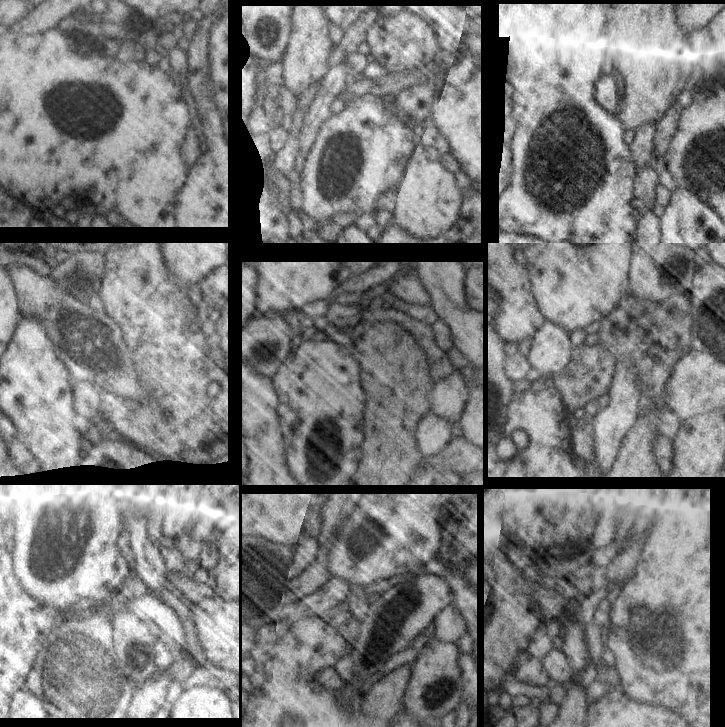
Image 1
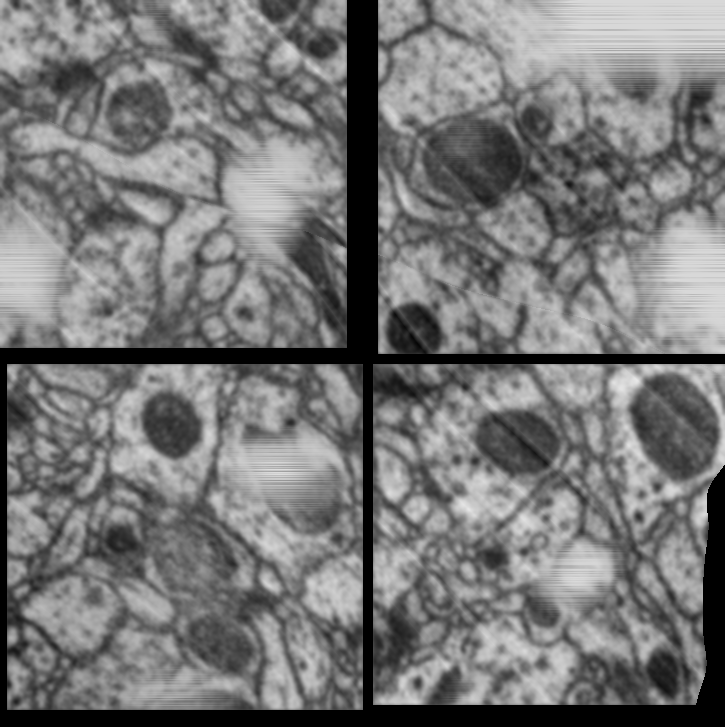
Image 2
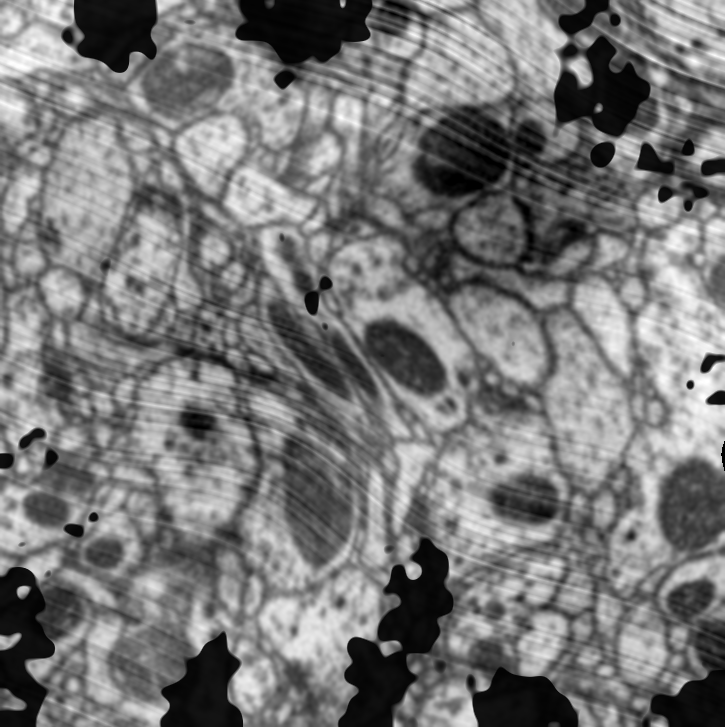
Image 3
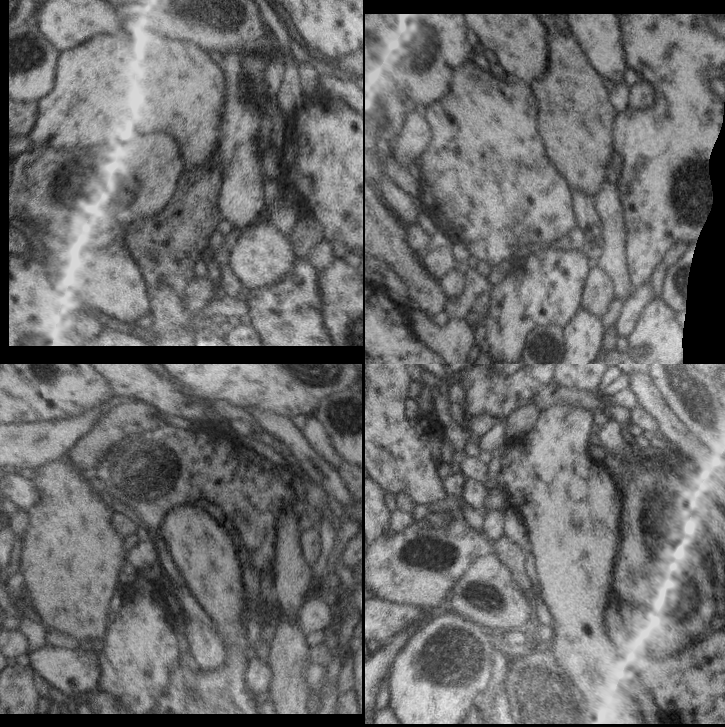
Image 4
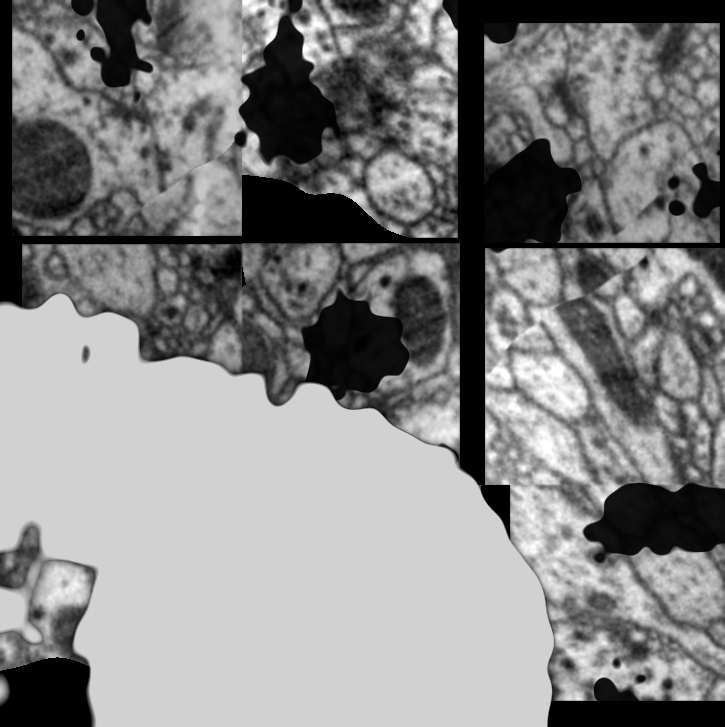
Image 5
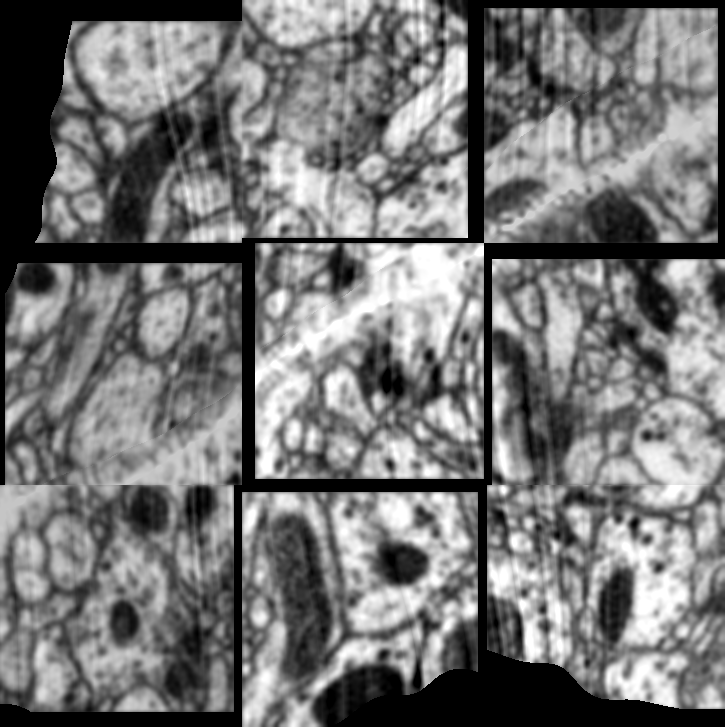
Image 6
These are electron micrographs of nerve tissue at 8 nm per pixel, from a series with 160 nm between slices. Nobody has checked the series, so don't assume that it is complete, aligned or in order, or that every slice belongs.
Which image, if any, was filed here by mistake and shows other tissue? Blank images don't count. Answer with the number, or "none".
none

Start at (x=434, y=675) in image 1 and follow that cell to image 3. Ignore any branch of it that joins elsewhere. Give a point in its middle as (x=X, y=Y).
(x=254, y=336)

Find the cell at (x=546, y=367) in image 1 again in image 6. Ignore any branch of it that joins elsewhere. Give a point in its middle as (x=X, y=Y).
(x=70, y=170)

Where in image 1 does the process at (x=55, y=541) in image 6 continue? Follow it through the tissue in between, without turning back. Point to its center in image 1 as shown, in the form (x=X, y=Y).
(x=308, y=63)

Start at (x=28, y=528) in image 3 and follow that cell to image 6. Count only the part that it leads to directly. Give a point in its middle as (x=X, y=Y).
(x=677, y=442)

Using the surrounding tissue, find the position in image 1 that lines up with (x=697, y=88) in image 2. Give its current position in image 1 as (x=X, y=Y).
(x=513, y=268)

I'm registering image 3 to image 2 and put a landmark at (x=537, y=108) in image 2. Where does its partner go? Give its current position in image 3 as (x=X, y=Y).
(x=535, y=114)

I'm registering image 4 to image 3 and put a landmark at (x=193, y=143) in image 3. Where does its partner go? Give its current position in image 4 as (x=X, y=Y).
(x=172, y=529)

